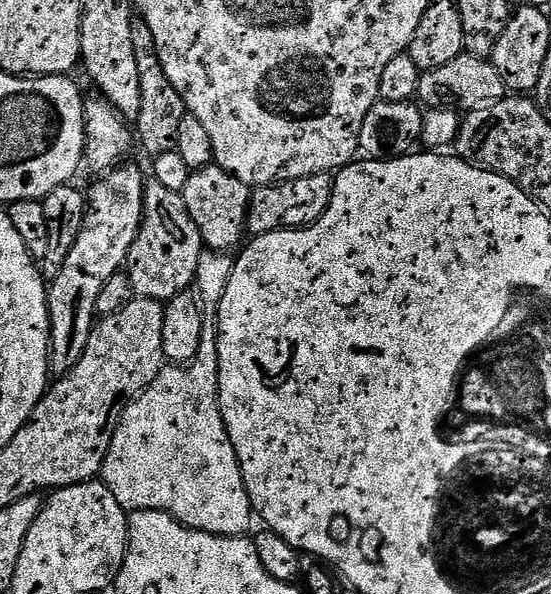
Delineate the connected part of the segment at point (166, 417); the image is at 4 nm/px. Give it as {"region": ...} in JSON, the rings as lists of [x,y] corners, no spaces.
{"region":[[[217,330],[205,332],[199,353],[189,366],[163,366],[149,389],[127,405],[118,421],[118,428],[114,430],[100,479],[128,513],[165,511],[185,527],[209,535],[242,537],[249,532],[246,530],[250,527],[252,508],[248,489],[218,404]]]}

